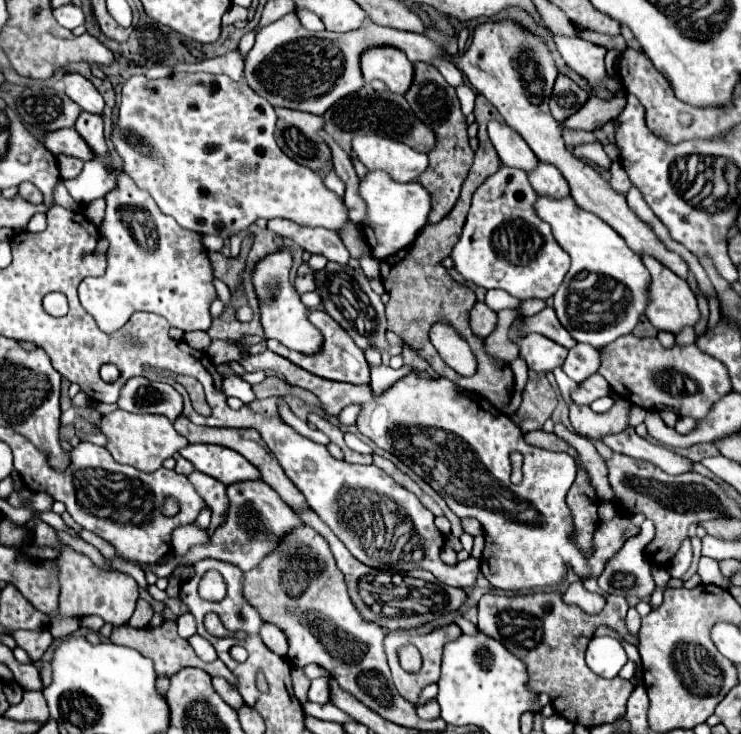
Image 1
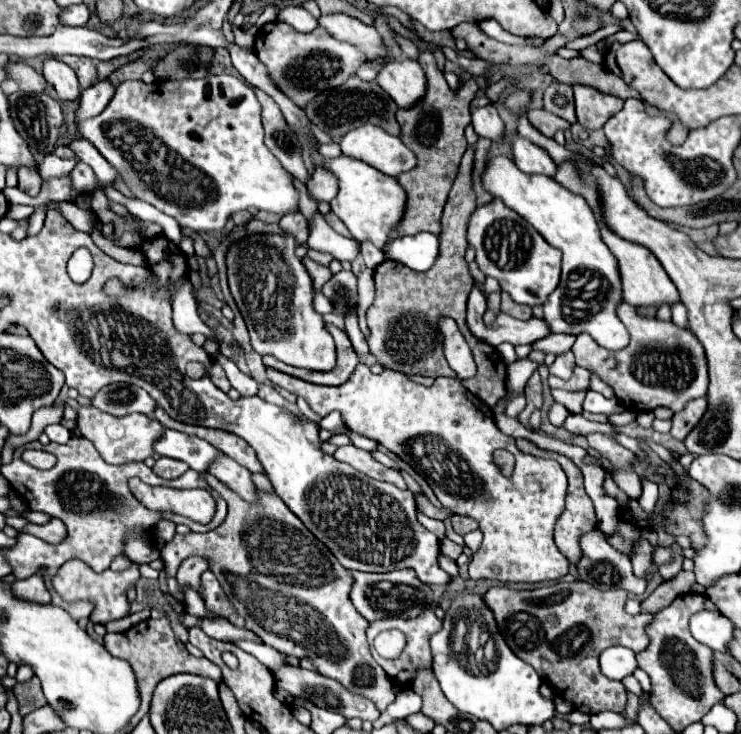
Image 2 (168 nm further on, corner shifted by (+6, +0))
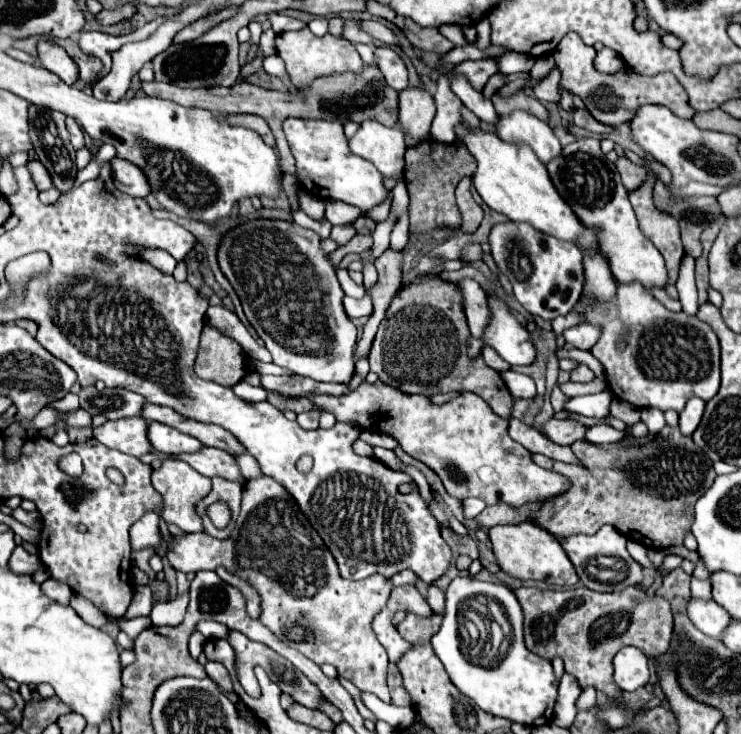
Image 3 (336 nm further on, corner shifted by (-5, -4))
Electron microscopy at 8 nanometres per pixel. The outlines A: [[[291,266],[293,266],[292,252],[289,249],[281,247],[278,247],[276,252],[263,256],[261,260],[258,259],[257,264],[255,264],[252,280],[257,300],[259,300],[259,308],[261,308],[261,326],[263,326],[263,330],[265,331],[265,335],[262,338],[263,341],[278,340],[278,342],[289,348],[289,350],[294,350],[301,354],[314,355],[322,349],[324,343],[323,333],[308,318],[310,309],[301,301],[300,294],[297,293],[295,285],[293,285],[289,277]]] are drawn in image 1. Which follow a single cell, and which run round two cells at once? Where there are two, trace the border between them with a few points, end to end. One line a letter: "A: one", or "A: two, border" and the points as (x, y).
A: one

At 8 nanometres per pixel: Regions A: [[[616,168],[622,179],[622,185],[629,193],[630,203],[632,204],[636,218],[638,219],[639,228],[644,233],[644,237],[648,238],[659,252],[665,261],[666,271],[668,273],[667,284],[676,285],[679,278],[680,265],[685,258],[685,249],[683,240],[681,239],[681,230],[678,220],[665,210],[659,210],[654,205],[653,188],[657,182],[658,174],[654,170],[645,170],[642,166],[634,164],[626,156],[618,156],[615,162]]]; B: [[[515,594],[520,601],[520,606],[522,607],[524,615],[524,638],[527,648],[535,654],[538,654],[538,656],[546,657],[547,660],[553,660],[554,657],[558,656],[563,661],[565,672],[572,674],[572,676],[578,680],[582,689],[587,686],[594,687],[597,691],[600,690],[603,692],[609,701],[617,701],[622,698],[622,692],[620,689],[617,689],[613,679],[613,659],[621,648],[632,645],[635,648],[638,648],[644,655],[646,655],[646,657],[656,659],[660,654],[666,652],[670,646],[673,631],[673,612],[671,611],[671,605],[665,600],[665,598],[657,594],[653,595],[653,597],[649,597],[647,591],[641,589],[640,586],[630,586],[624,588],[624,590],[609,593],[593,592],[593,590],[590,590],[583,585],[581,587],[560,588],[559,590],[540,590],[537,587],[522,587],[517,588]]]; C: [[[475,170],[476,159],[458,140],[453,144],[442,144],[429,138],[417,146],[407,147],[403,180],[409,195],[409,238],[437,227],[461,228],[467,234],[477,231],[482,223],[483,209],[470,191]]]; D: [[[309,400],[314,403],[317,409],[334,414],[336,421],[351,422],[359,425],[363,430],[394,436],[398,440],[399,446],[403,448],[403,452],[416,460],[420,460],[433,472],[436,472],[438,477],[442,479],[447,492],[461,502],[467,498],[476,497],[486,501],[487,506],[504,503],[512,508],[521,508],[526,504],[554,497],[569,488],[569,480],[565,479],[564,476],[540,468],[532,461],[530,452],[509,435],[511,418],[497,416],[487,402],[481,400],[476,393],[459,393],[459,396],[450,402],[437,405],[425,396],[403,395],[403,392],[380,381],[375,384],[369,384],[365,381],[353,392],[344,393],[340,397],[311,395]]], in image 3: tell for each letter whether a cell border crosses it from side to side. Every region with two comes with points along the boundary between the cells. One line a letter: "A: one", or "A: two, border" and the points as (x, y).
A: two, border (646, 170), (643, 180), (628, 192)
B: one
C: two, border (470, 177), (465, 176), (456, 185), (454, 190), (454, 199), (460, 214), (461, 227)
D: one

